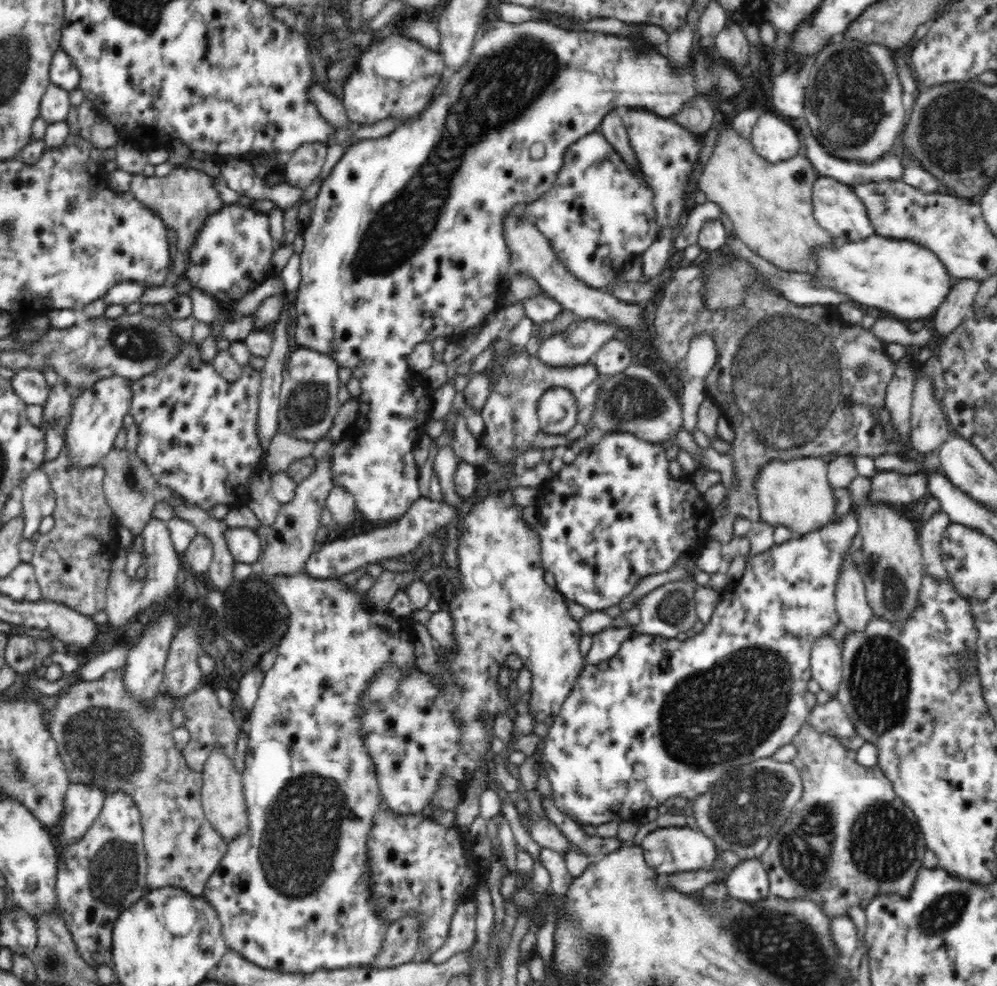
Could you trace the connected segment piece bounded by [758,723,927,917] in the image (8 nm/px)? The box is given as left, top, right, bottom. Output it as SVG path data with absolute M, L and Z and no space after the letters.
M809 723L804 724L800 732L792 739L792 743L797 748L796 756L791 763L796 766L801 773L803 792L800 802L792 808L788 819L781 825L780 830L771 838L768 848L761 854L760 858L763 868L767 870L769 878L769 891L772 896L780 897L780 899L810 899L824 910L824 913L832 916L848 915L850 907L858 905L865 910L873 898L881 894L898 893L899 895L908 894L912 888L913 882L917 877L917 872L922 868L922 859L927 849L923 832L921 831L916 815L910 810L905 803L893 792L892 783L883 771L874 766L867 767L858 764L857 751L850 748L844 748L840 744L840 739L826 733L820 733Z

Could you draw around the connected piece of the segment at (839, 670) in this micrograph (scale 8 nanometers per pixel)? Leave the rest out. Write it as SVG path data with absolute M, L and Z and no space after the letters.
M822 636L811 650L811 678L835 698L843 675L842 646L831 636Z

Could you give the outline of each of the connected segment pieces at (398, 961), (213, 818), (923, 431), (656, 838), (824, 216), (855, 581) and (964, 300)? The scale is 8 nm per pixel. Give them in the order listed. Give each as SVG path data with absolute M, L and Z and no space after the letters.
M406 917L387 925L387 930L384 932L383 946L380 946L380 953L376 954L375 958L372 958L371 965L366 967L372 967L372 969L382 970L388 967L397 967L404 963L412 961L412 956L416 952L416 942L418 942L418 934L420 934L420 923L416 917Z
M220 746L213 748L200 772L203 775L204 782L201 787L201 802L204 814L216 833L220 834L220 837L230 844L244 830L247 830L249 823L240 772L236 770L235 761L226 757Z
M920 377L913 388L913 399L911 406L911 426L912 429L912 445L914 451L920 453L936 453L939 446L946 442L950 435L953 434L947 416L943 413L942 406L934 401L932 395L932 381L928 377Z
M670 826L648 833L641 843L646 864L656 874L674 874L692 871L711 871L718 860L715 842L702 831L690 827Z
M818 177L813 184L813 217L817 224L840 243L857 241L874 235L872 221L869 220L867 208L861 202L861 198L853 192L852 187L838 182L834 178Z
M850 555L844 559L840 578L837 580L835 603L839 620L851 632L860 632L865 629L867 622L872 618L873 610L868 605L866 587Z
M959 279L949 290L948 298L934 314L934 337L947 337L971 314L971 305L978 292L978 281Z

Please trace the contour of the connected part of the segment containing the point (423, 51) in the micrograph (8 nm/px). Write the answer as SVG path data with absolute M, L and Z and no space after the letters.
M392 33L383 43L373 43L356 62L354 69L350 71L344 84L343 96L341 99L347 117L352 123L361 125L374 124L380 120L391 118L401 123L408 118L417 116L427 108L435 96L435 90L442 78L442 71L445 68L443 56L420 45L420 42L408 39L404 35Z

